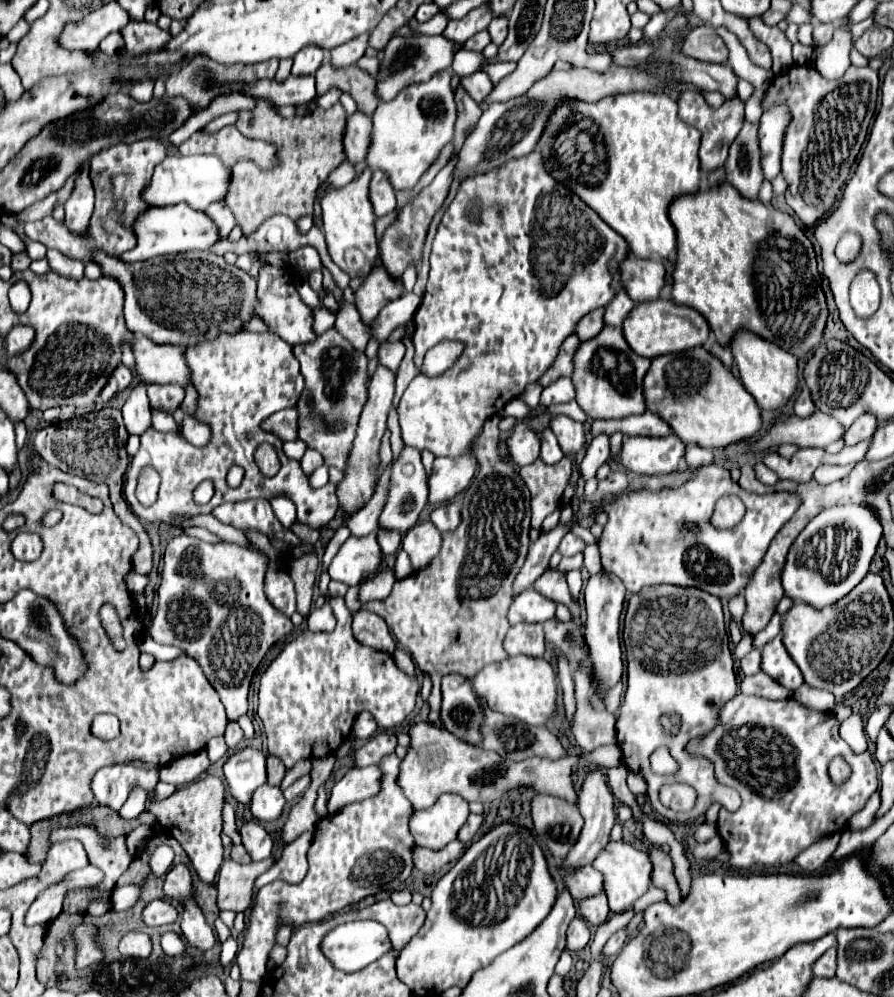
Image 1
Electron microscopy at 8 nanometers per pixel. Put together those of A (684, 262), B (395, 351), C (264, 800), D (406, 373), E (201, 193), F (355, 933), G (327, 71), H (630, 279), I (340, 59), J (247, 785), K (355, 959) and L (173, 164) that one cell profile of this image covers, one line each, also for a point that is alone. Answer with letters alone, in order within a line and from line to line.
A
B
C
D
E L
F K
G
H
I
J

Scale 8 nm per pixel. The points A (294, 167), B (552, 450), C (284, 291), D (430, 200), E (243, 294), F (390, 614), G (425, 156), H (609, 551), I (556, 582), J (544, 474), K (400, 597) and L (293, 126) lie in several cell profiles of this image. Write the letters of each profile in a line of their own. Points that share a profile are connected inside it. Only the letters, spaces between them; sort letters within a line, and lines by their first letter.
A L
B
C
D
E
F K
G
H
I
J

